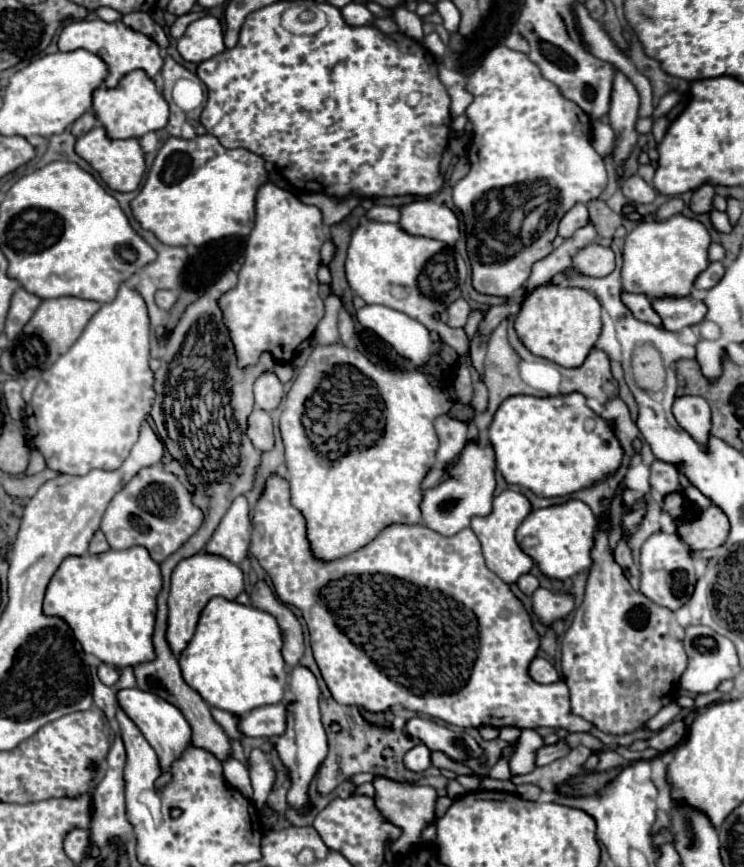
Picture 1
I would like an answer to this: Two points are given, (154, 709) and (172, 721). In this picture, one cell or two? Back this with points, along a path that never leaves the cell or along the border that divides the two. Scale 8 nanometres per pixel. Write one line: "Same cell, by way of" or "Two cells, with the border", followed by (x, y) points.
Same cell, by way of (164, 714)

